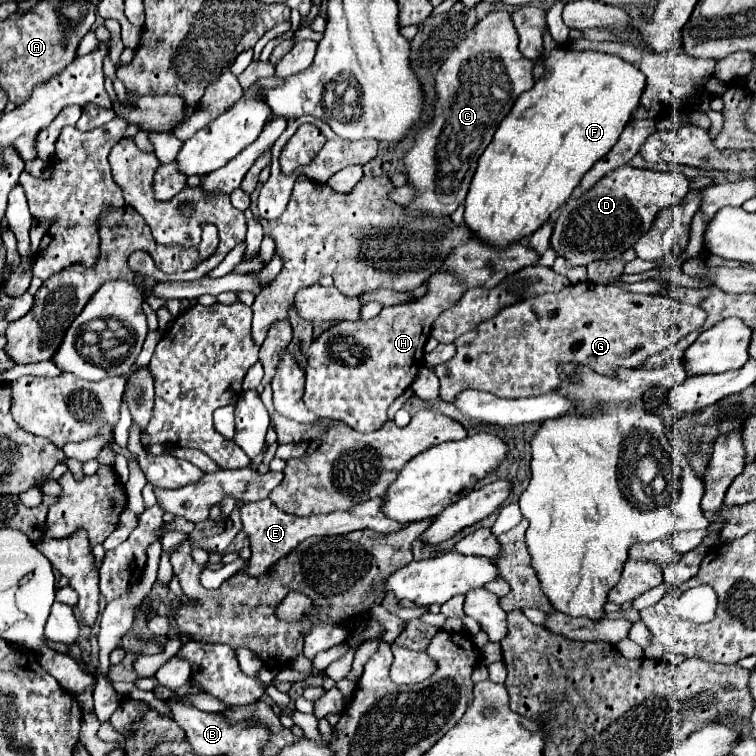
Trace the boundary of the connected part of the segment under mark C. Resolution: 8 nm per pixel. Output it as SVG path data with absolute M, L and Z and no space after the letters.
M494 10L488 16L484 16L474 26L474 30L454 48L454 52L448 56L448 60L436 74L438 100L434 104L434 118L416 134L412 150L404 156L408 182L418 188L418 198L406 206L410 214L452 214L458 208L458 204L464 202L466 192L470 188L470 180L478 168L478 158L482 156L484 148L492 142L496 128L500 126L502 118L510 112L516 98L532 88L532 70L534 62L518 52L518 34L512 24L510 12L506 10Z

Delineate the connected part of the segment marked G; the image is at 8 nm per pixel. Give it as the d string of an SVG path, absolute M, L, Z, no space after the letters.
M580 282L570 284L570 288L564 288L556 294L544 294L528 298L520 304L512 304L504 308L498 316L478 324L472 332L466 332L464 336L454 340L456 356L450 362L436 366L434 372L440 378L440 396L446 402L450 402L456 396L456 392L464 388L486 390L500 398L540 396L556 388L556 384L560 384L560 376L556 370L560 364L566 368L566 372L572 372L576 364L586 364L600 374L614 374L618 366L640 368L648 356L676 344L682 336L698 330L704 322L706 312L700 306L680 306L678 300L672 300L662 294L632 294L616 286Z

